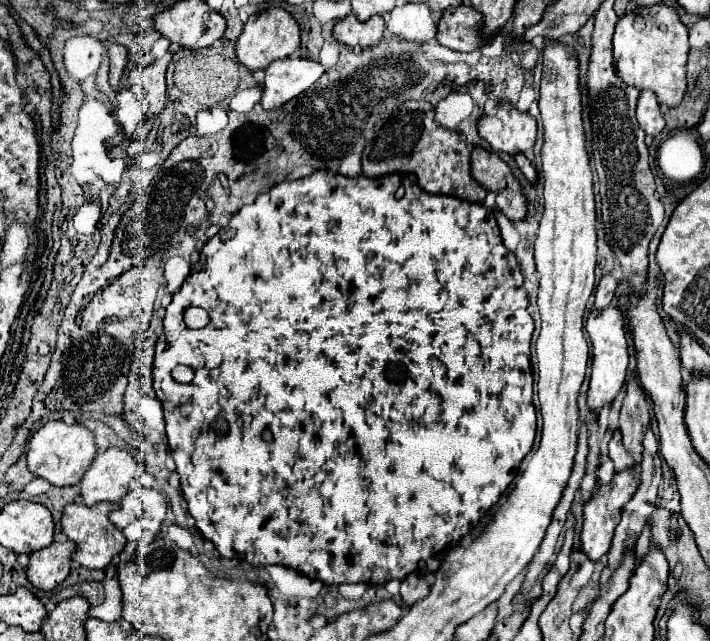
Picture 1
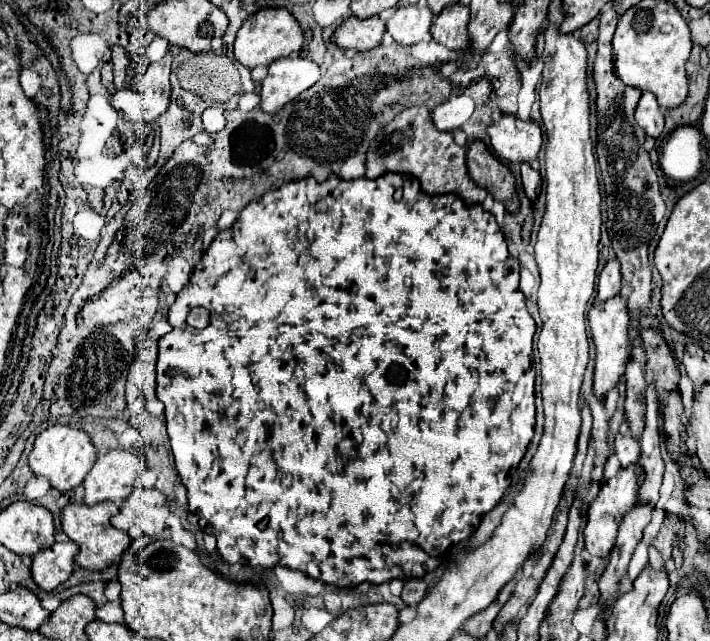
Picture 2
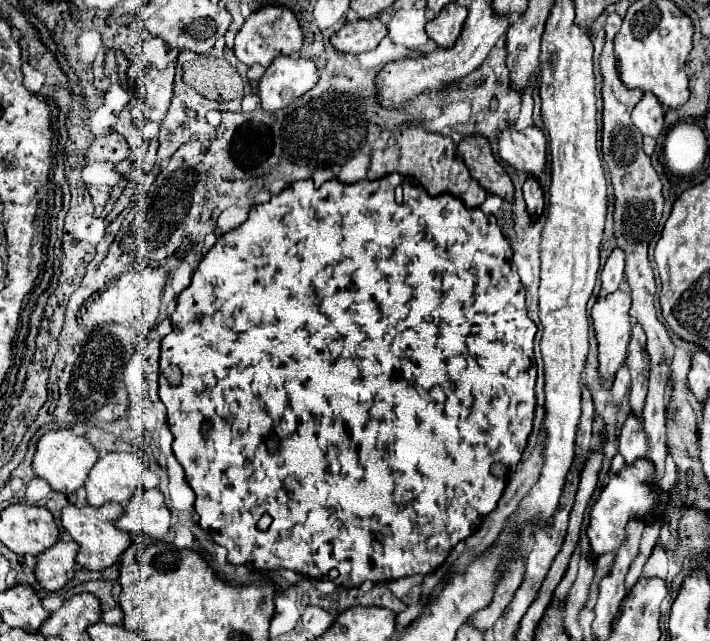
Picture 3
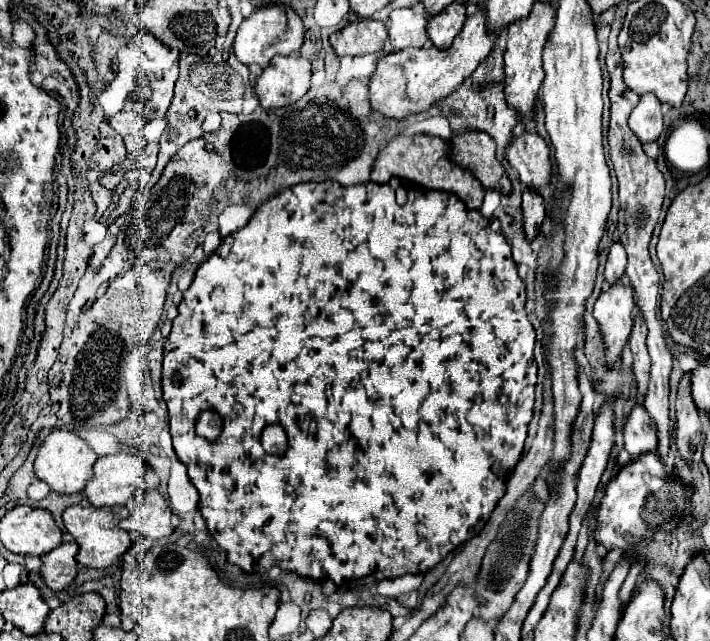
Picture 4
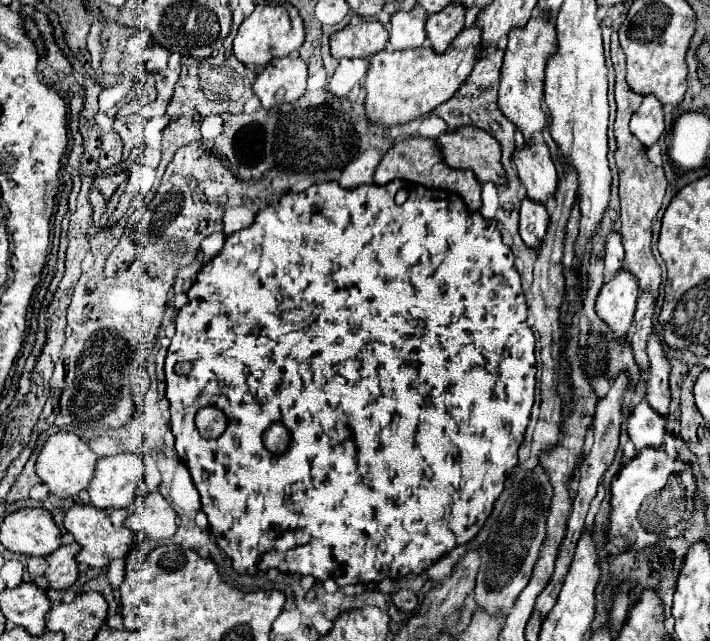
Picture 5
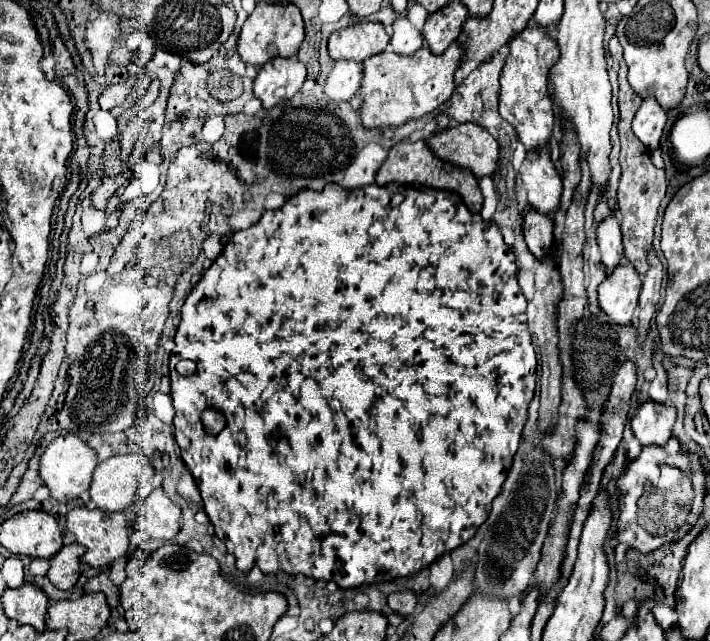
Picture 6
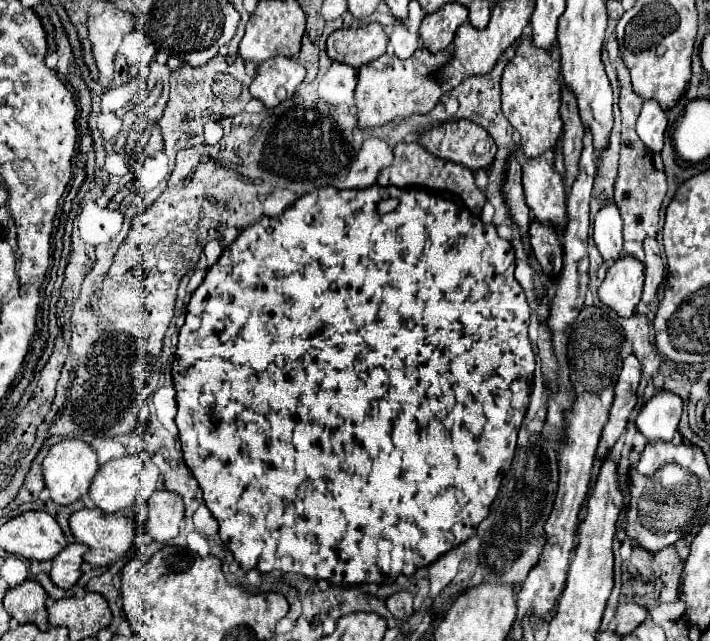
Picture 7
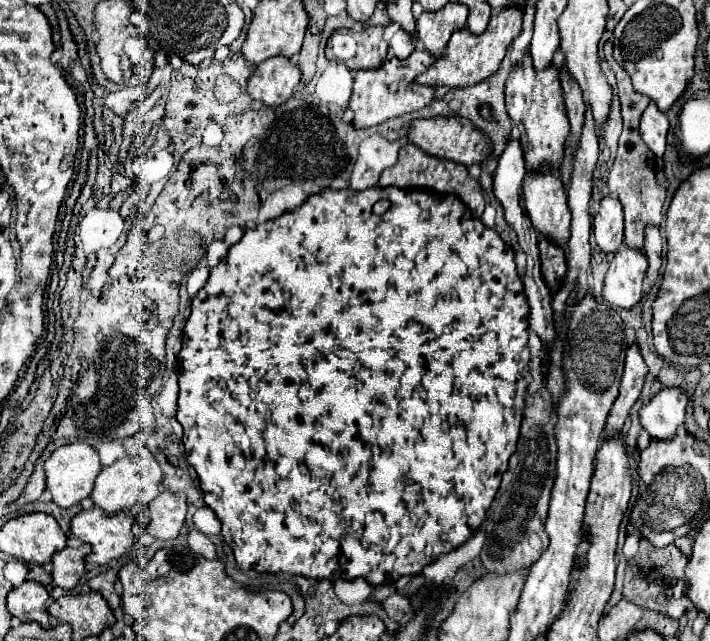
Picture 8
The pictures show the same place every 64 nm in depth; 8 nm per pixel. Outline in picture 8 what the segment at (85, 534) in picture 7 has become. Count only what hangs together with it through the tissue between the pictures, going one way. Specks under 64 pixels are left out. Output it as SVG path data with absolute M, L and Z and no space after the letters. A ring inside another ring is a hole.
M94 508L94 510L82 510L80 514L76 514L72 518L72 534L76 538L80 538L82 542L92 546L92 554L88 556L90 562L94 564L108 564L114 558L122 558L136 542L134 534L132 534L132 524L134 524L134 516L128 512L118 512L118 514L108 514L102 508Z

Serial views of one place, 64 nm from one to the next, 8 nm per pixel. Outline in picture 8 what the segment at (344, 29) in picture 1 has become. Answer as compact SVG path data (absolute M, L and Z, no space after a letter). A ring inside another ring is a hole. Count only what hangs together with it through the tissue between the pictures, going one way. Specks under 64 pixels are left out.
M364 26L360 32L354 30L336 30L326 44L326 58L330 62L342 62L350 70L370 70L384 62L388 54L388 42L384 40L382 26Z

